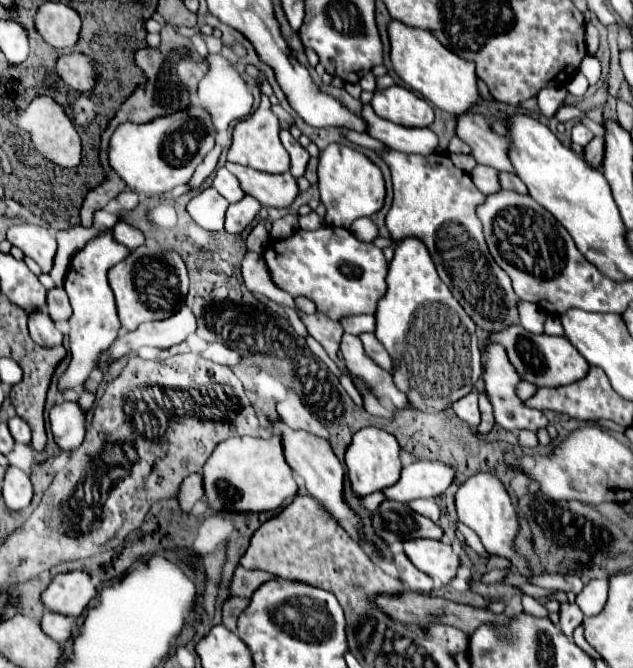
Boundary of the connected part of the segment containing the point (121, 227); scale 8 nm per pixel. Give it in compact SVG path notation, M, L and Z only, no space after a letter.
M117 222L113 226L113 238L115 238L115 242L127 246L129 250L135 250L135 248L139 248L139 246L145 244L143 234L137 228L133 228L133 226L125 224L125 222Z

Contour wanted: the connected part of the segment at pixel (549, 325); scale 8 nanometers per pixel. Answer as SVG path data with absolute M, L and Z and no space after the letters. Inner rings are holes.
M547 316L545 334L564 336L564 330L558 316Z

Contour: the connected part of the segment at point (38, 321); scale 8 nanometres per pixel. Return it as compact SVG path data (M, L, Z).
M35 310L29 314L29 332L31 338L43 346L55 346L63 340L63 334L55 328L55 322L45 310Z

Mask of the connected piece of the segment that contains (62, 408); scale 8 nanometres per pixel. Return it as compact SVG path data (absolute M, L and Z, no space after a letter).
M79 402L55 404L49 412L51 430L61 450L73 450L83 442L85 436L85 410Z

